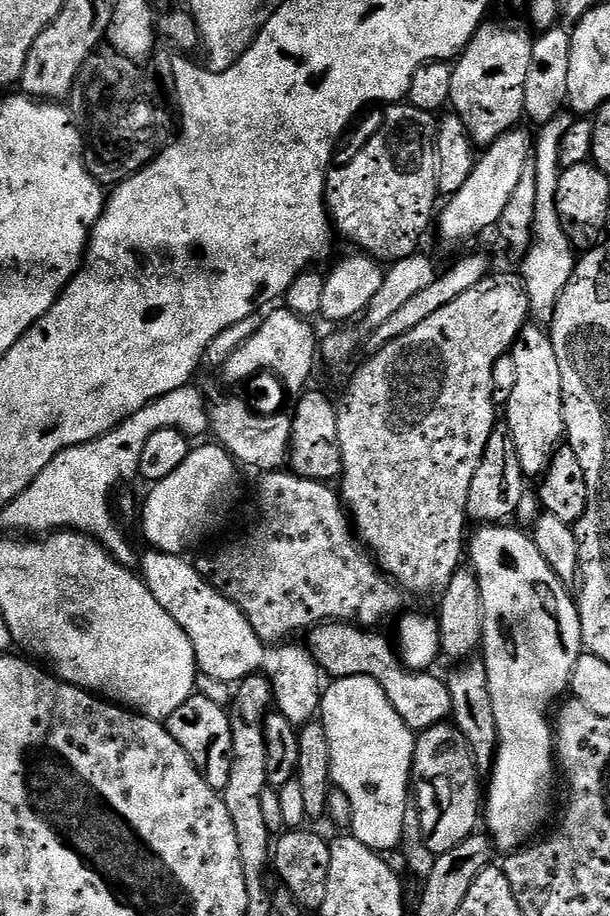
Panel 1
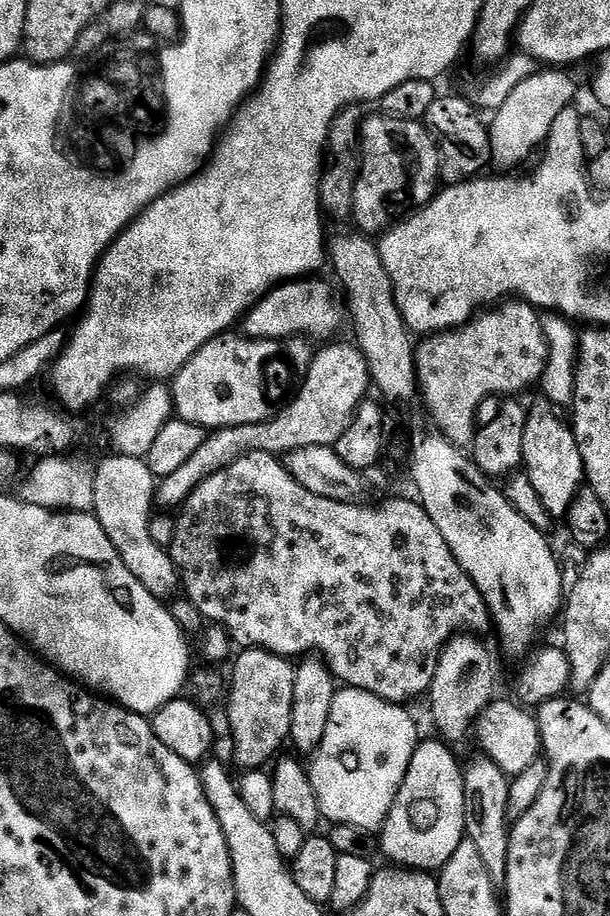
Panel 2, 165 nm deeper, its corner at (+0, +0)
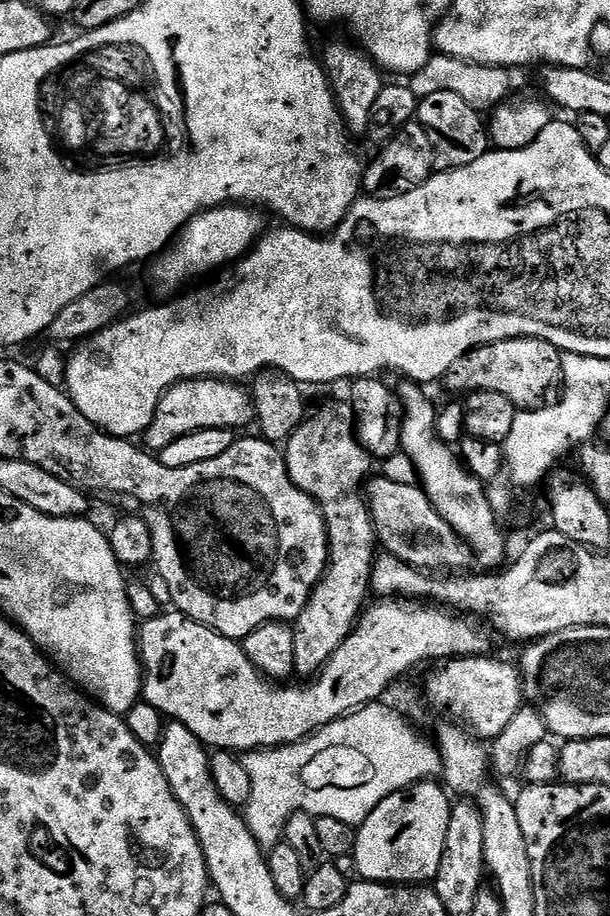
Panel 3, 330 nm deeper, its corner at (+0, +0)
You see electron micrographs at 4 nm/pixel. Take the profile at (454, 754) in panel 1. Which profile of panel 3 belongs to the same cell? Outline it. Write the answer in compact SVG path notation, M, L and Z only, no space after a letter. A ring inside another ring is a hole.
M421 780L390 794L356 828L354 859L361 881L397 886L420 886L435 881L446 850L446 830L450 830L453 806L453 801L448 800L449 793L437 784Z

